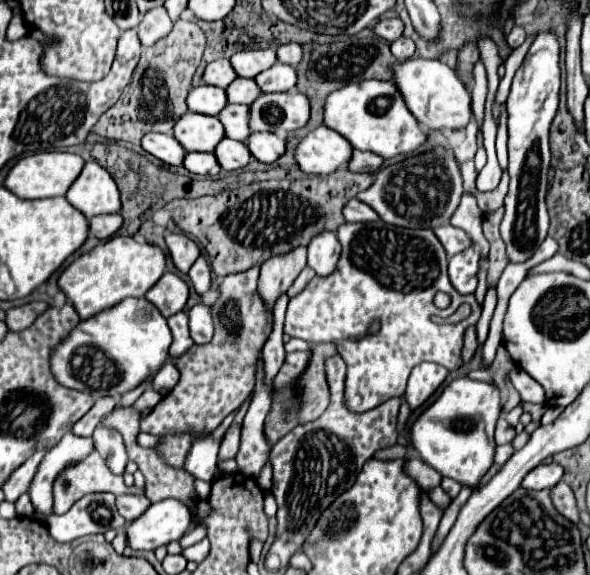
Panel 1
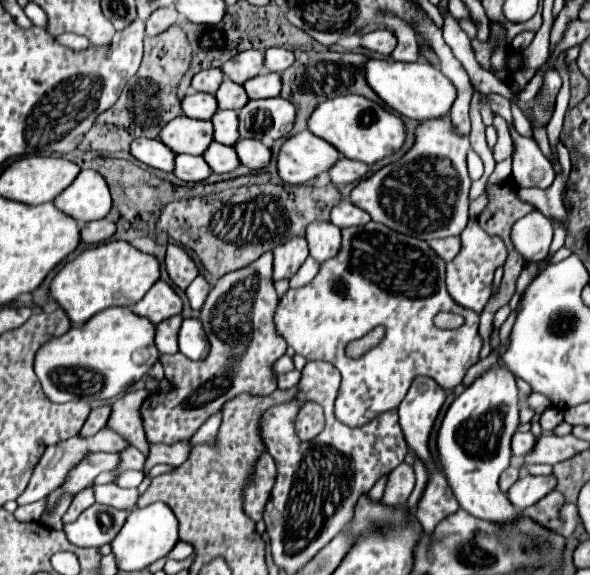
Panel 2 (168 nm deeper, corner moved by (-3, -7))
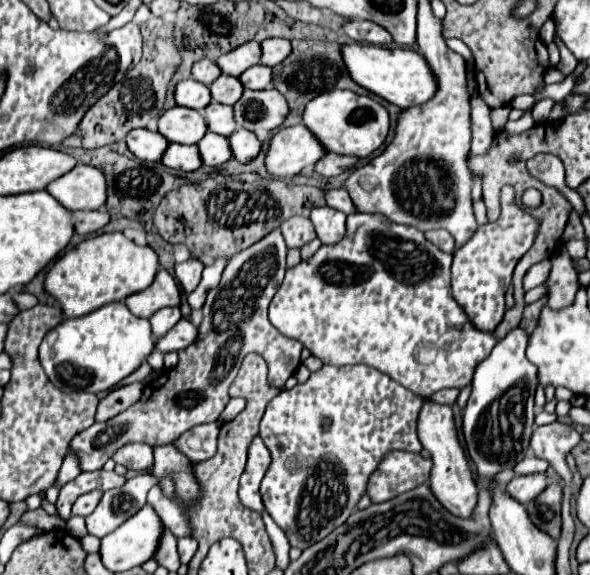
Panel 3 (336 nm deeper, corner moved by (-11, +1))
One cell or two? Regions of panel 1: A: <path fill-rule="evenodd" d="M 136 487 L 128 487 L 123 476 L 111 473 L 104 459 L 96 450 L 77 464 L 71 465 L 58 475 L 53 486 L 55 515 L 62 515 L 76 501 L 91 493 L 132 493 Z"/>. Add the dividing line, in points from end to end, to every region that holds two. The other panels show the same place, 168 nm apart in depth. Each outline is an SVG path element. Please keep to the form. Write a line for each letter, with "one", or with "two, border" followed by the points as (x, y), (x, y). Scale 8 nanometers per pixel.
A: one

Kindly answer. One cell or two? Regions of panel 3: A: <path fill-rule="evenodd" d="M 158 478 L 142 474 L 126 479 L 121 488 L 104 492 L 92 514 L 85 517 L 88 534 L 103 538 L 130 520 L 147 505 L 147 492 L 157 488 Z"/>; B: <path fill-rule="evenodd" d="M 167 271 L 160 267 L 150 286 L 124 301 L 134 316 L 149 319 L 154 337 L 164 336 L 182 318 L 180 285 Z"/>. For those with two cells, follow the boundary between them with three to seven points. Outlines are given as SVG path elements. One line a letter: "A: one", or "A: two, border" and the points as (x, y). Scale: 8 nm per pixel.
A: one
B: two, border (178, 307), (176, 305), (161, 307), (148, 318)

